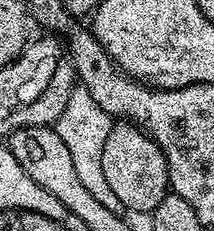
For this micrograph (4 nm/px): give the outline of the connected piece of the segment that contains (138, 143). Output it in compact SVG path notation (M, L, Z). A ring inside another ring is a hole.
M131 121L112 122L101 153L101 173L105 173L105 181L109 181L109 189L113 189L113 197L123 209L153 213L169 193L165 153L142 127Z

